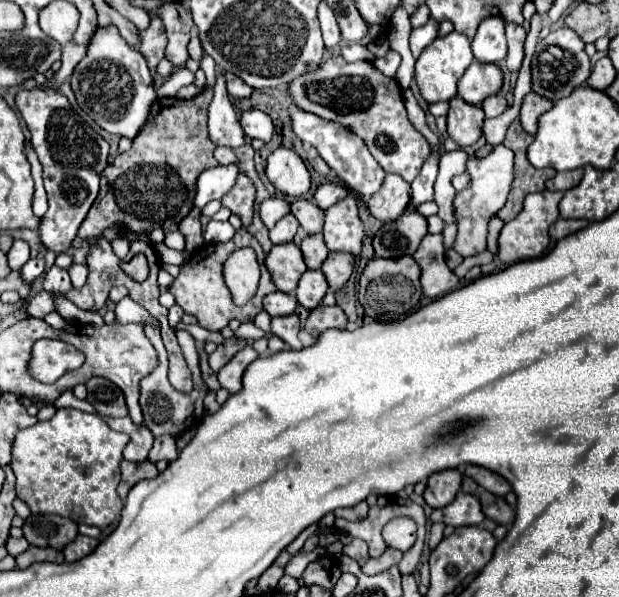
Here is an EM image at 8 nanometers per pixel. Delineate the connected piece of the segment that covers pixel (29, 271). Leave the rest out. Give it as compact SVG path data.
M39 242L39 244L41 244L41 250L39 250L37 257L30 258L25 266L19 270L23 284L33 284L35 278L39 278L45 272L45 252L47 252L47 248L43 246L43 242Z

